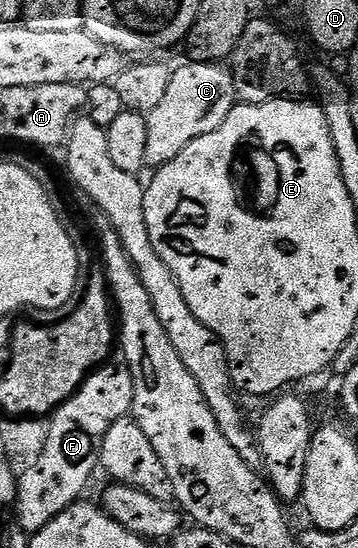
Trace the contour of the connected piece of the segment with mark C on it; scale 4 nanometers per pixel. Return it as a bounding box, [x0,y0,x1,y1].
[146,62,238,170]

